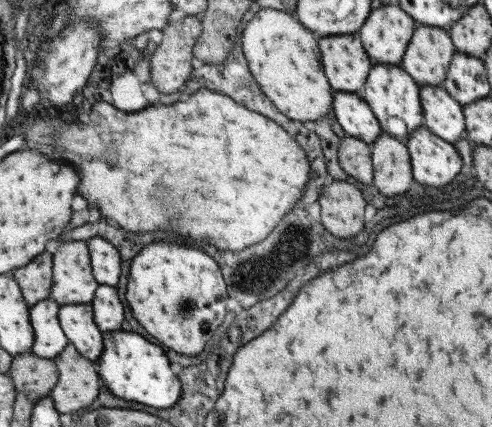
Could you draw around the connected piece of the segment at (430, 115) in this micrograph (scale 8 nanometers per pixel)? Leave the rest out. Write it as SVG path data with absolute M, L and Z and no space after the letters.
M442 86L420 87L424 126L449 143L466 135L462 105Z

